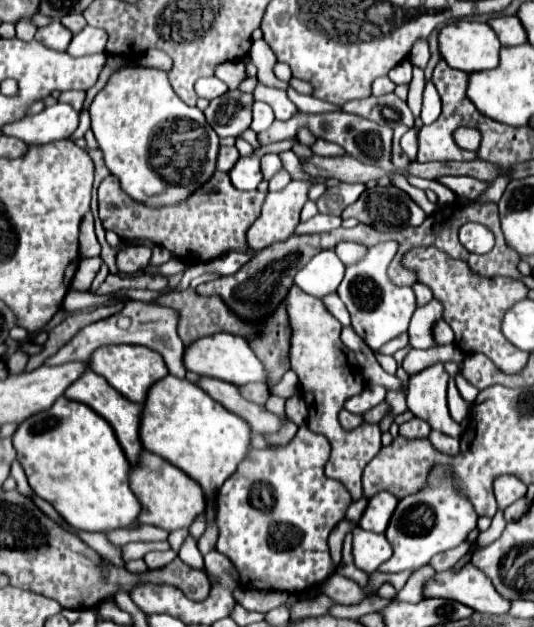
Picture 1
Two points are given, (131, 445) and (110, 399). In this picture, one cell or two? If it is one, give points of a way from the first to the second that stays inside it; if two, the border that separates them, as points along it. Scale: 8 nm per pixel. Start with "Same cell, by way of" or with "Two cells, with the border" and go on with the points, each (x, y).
Same cell, by way of (127, 445), (130, 434)

